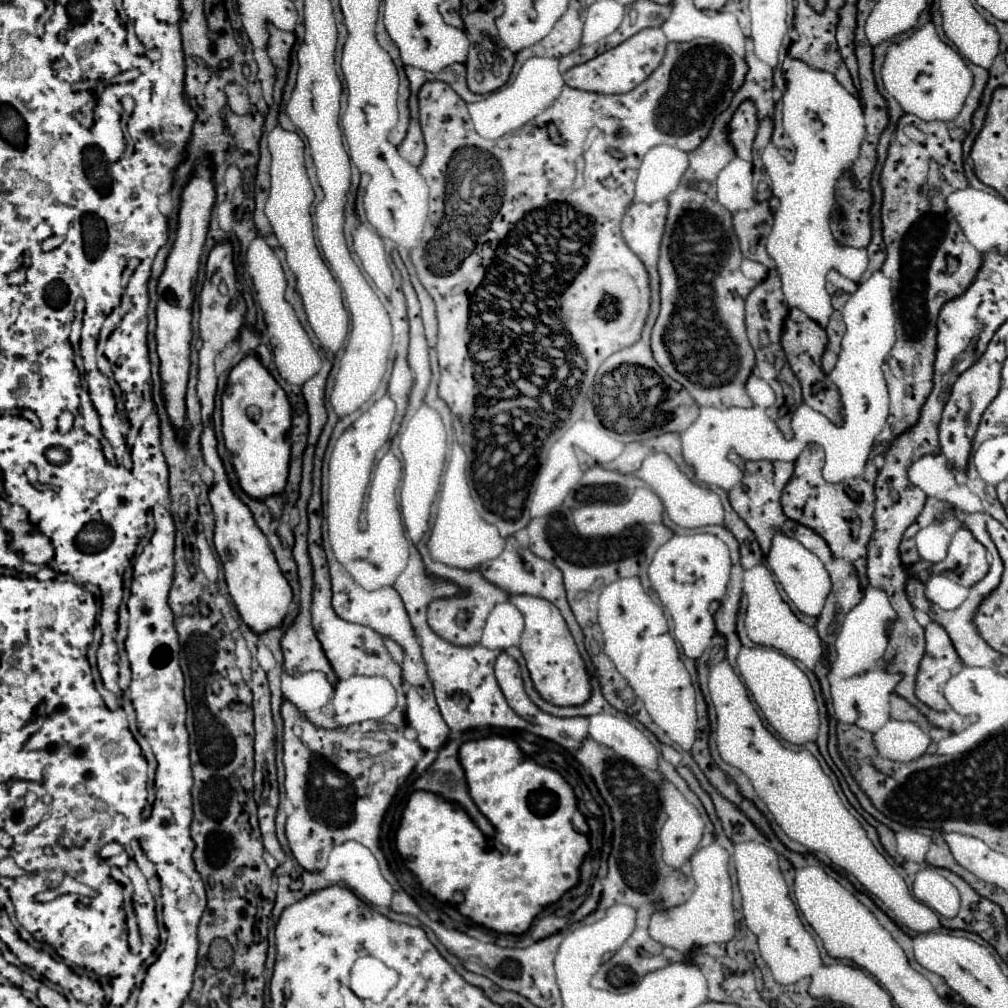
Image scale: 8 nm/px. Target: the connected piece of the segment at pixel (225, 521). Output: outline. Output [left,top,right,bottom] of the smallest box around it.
[202,425,292,633]

